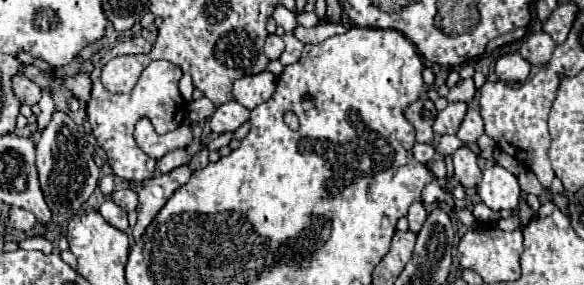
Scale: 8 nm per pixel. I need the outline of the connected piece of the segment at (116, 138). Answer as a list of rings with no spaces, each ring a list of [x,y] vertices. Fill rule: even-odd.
[[[134,37],[130,41],[124,41],[124,43],[116,45],[112,51],[108,51],[94,65],[92,99],[88,103],[88,117],[92,123],[92,135],[96,137],[98,145],[106,151],[106,157],[108,157],[108,163],[110,163],[114,175],[128,179],[128,181],[144,181],[144,179],[151,178],[156,166],[156,160],[147,156],[134,141],[136,119],[140,119],[140,115],[148,115],[156,133],[164,135],[164,133],[180,127],[180,123],[186,119],[186,113],[188,113],[186,101],[182,99],[182,95],[178,91],[178,81],[182,77],[182,71],[178,65],[174,65],[170,61],[152,61],[142,71],[138,83],[134,85],[134,89],[130,93],[118,95],[118,93],[110,93],[108,89],[104,89],[104,85],[100,83],[100,67],[104,67],[116,55],[140,55],[140,53],[150,53],[150,43],[142,37]]]

